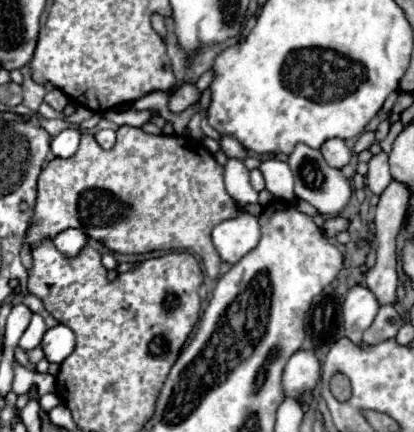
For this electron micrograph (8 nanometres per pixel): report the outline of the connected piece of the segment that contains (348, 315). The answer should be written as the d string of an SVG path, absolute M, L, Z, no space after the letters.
M364 286L348 288L342 304L342 318L344 318L342 326L346 330L346 336L354 340L354 344L360 344L362 334L374 322L378 308L380 306L368 288Z

